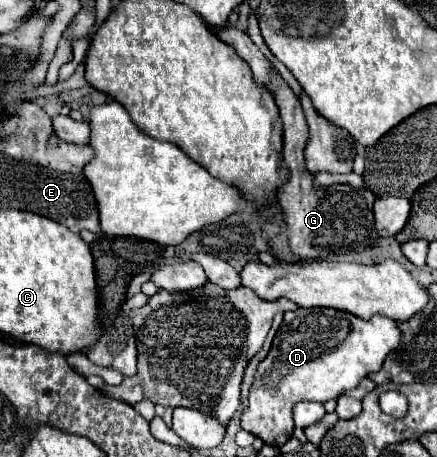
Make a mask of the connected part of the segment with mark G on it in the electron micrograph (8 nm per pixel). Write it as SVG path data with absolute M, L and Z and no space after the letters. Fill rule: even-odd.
M274 72L272 74L272 90L276 98L276 106L284 124L284 148L282 156L288 166L288 178L278 190L278 208L284 214L288 244L294 256L300 262L308 258L320 260L338 260L350 254L360 254L366 248L378 246L378 232L374 228L374 200L376 196L368 190L356 190L348 184L332 184L328 188L314 190L314 178L304 168L304 146L308 138L308 126L302 114L300 100L294 96L290 86Z

